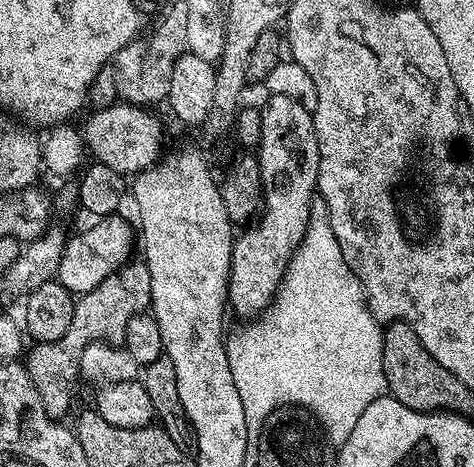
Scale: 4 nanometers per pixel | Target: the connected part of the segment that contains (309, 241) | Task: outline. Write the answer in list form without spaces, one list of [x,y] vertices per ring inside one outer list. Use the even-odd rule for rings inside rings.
[[[321,197],[311,199],[309,224],[301,244],[295,250],[279,291],[262,316],[254,319],[255,326],[243,326],[235,335],[226,339],[229,372],[233,372],[233,384],[237,384],[237,396],[245,408],[245,424],[248,431],[262,431],[270,414],[280,408],[308,406],[315,418],[324,426],[334,447],[342,446],[349,432],[357,426],[361,412],[369,404],[384,397],[387,381],[383,375],[383,330],[381,323],[371,315],[363,296],[363,285],[349,268],[345,256],[341,256],[341,244],[333,236],[329,224],[329,208]]]

